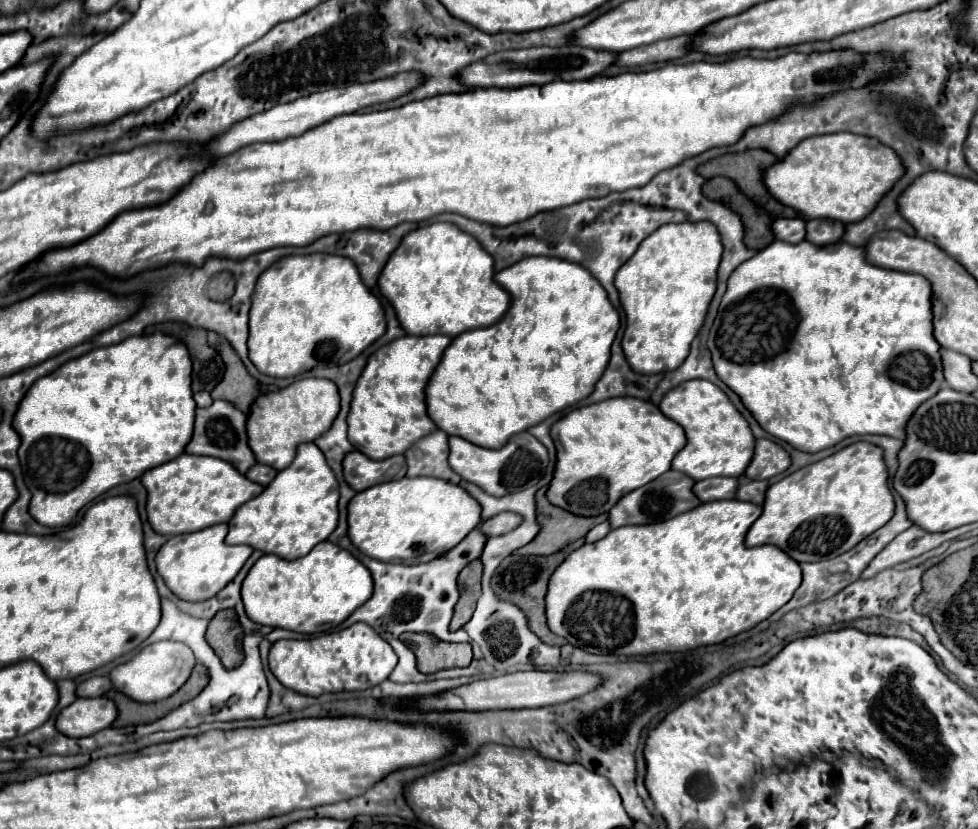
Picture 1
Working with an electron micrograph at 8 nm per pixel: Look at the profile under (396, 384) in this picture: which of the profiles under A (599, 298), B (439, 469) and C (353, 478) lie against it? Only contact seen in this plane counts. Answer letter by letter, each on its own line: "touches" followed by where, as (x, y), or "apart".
A: touches (427, 383)
B: touches (419, 439)
C: touches (376, 458)

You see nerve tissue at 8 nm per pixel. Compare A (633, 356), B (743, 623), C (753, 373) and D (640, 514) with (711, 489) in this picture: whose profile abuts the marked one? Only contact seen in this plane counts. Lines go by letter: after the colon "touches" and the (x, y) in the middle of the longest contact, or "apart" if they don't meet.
A: apart
B: touches (717, 500)
C: apart
D: touches (695, 494)

